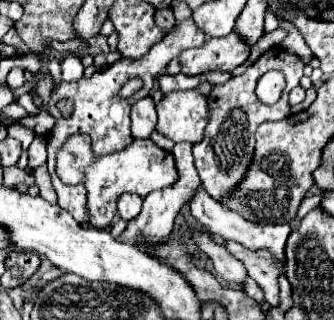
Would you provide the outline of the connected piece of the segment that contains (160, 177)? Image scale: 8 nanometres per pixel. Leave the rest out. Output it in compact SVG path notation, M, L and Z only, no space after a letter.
M73 135L59 150L56 159L56 174L65 184L82 183L87 191L87 215L89 223L97 229L111 225L117 213L117 199L121 193L135 193L146 197L149 191L171 185L177 179L175 163L169 151L159 149L151 139L135 139L121 153L115 151L107 157L93 157L87 135Z

